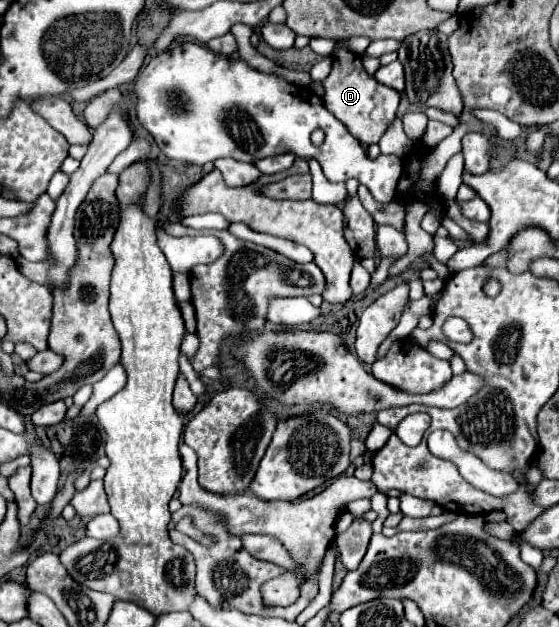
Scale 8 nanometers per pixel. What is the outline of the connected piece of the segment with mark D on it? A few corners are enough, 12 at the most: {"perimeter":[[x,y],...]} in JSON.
{"perimeter":[[333,53],[325,109],[363,145],[395,119],[399,91],[365,73],[361,57]]}

